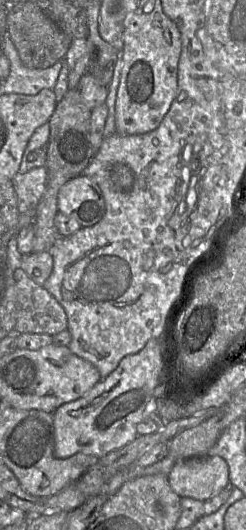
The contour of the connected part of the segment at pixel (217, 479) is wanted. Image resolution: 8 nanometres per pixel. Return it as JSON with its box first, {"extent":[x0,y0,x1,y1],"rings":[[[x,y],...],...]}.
{"extent":[168,455,229,501],"rings":[[[217,455],[177,460],[168,474],[168,481],[180,497],[206,501],[228,486],[229,467]]]}

